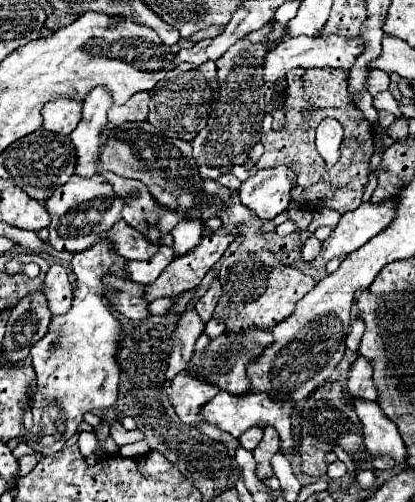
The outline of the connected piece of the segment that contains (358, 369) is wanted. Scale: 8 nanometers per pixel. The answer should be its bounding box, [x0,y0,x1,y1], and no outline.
[348,355,376,401]

